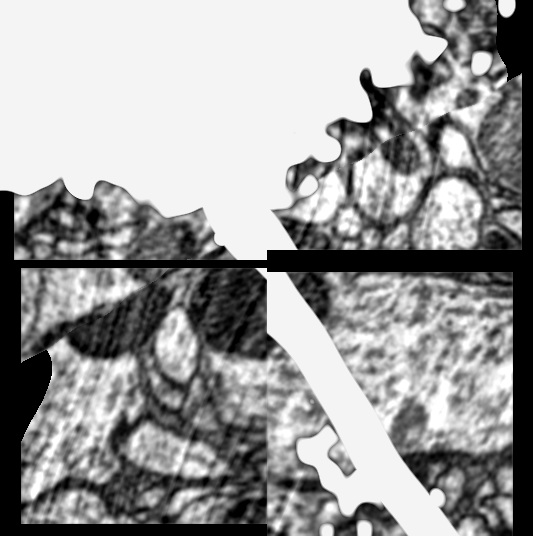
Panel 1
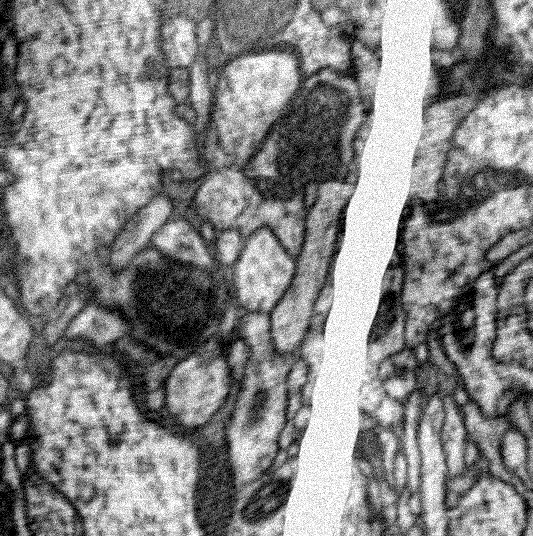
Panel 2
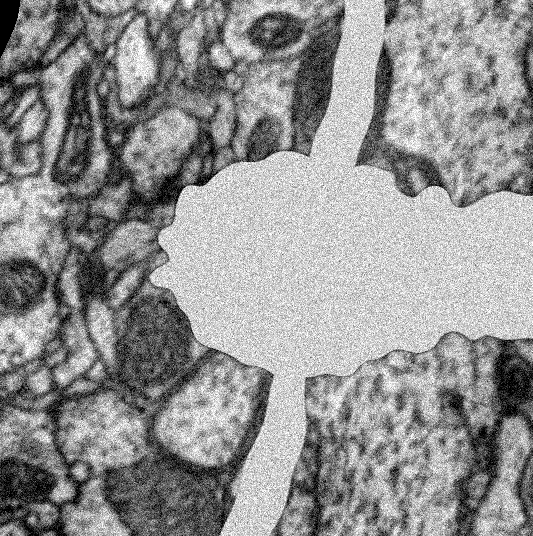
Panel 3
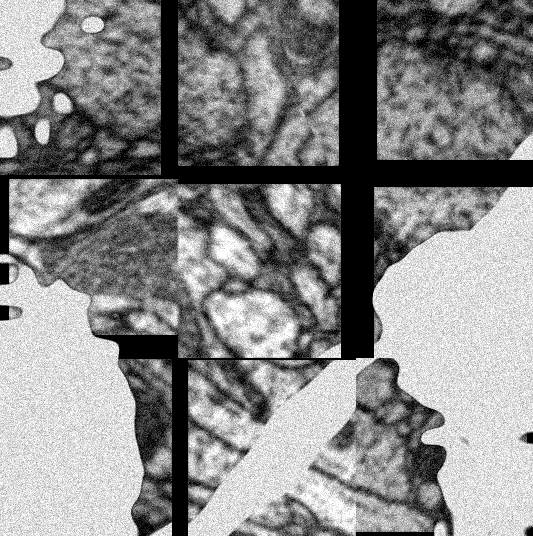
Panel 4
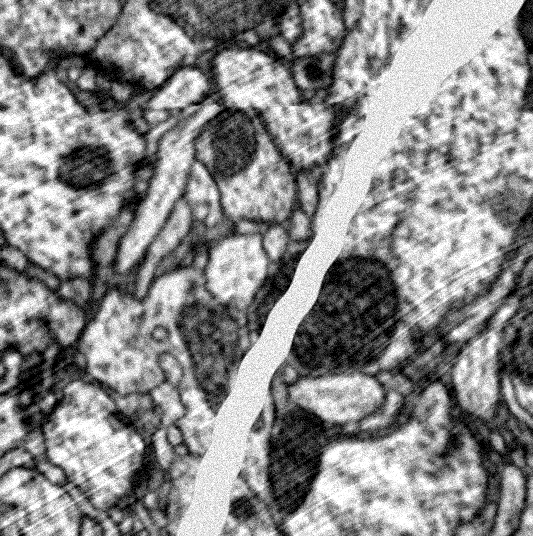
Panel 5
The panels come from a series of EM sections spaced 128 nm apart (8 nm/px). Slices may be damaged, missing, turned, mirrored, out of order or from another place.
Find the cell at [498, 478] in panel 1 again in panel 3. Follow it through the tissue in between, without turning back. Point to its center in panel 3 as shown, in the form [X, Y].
[477, 484]

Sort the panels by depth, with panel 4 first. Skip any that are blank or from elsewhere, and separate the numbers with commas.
4, 2, 3, 5, 1

